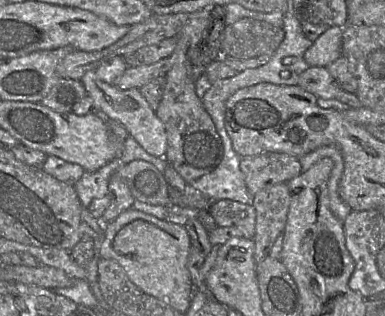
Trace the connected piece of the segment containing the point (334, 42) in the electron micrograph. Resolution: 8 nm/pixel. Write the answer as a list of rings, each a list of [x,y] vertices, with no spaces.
[[[329,27],[304,53],[304,60],[310,66],[327,67],[342,56],[343,27]]]

